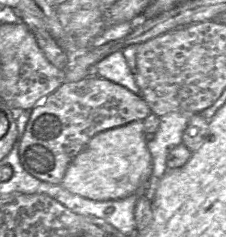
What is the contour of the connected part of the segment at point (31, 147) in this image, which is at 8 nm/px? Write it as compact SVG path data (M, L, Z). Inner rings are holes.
M90 76L77 82L64 82L31 110L20 141L20 162L35 178L58 185L72 159L96 134L144 120L151 113L141 95L108 79Z

